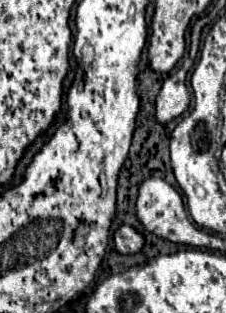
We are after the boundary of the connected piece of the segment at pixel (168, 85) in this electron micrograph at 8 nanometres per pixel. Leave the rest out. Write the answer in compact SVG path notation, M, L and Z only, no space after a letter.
M186 65L172 73L164 83L162 89L156 97L156 119L158 123L168 123L176 117L180 117L188 103L190 103L190 93L186 87Z

